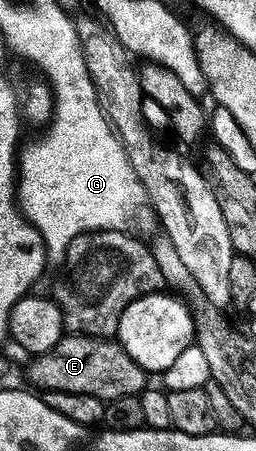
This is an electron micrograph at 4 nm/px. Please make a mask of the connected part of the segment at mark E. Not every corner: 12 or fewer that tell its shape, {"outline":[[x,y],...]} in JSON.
{"outline":[[64,334],[26,365],[43,392],[138,396],[149,376],[111,338]]}

